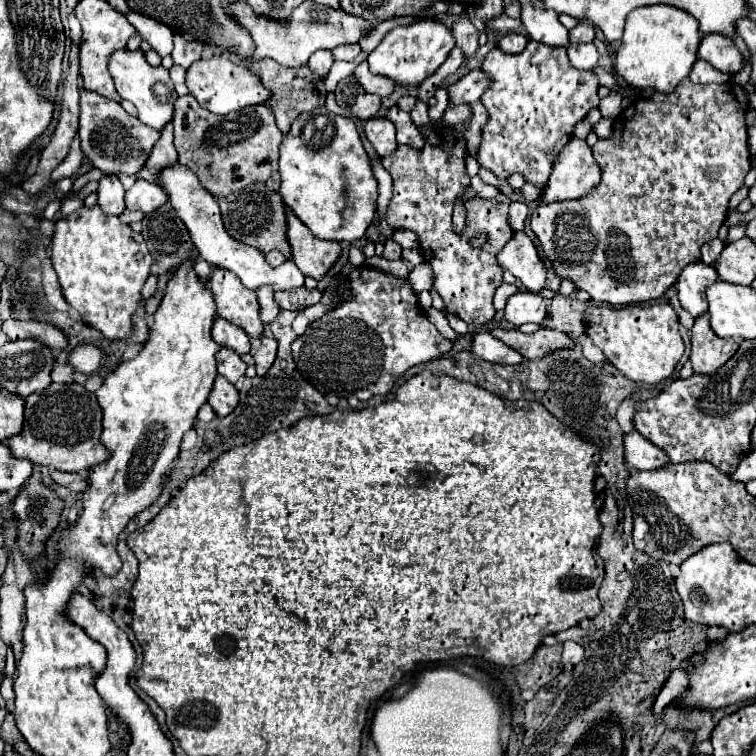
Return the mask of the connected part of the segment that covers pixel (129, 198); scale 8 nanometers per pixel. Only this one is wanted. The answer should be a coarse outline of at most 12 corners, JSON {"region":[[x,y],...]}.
{"region":[[144,179],[126,191],[126,207],[152,213],[168,195]]}

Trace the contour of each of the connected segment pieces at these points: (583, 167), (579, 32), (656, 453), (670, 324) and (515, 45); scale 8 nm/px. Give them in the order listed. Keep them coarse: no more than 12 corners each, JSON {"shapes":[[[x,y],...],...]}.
{"shapes":[[[572,139],[556,159],[542,201],[590,195],[600,167]],[[578,23],[570,31],[570,43],[594,41],[594,27]],[[636,431],[624,435],[626,463],[654,471],[670,463]],[[668,303],[588,307],[584,331],[636,383],[684,353]],[[506,33],[498,41],[504,53],[520,53],[528,37]]]}

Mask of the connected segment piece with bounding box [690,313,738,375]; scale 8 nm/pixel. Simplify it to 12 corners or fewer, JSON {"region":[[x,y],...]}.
{"region":[[708,313],[692,327],[694,373],[716,373],[738,349],[720,339]]}

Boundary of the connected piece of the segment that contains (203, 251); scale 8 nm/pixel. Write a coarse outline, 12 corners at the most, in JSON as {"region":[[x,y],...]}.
{"region":[[182,165],[162,171],[200,257],[248,289],[290,291],[304,273],[234,241],[216,199]]}

